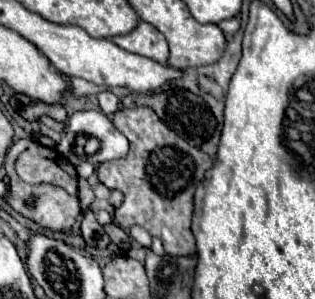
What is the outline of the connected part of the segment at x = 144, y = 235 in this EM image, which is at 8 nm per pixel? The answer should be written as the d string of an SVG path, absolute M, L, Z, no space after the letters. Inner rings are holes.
M132 226L130 228L130 236L144 248L150 248L150 244L152 244L152 236L142 226Z

